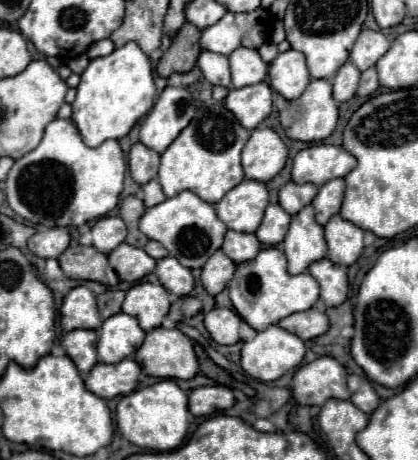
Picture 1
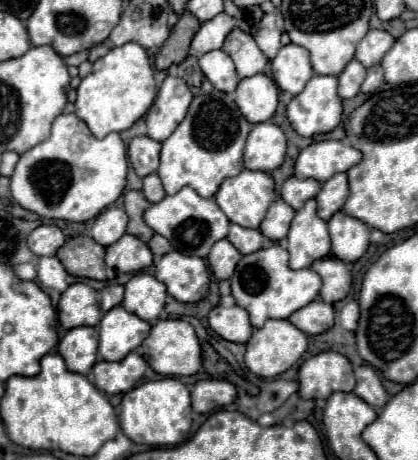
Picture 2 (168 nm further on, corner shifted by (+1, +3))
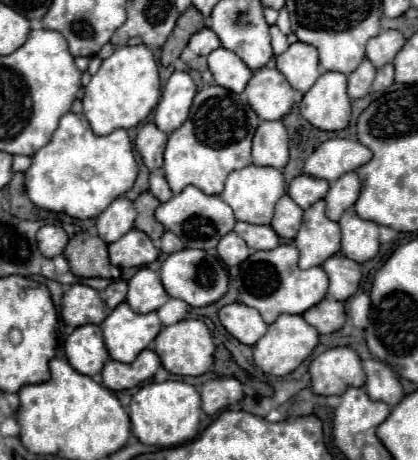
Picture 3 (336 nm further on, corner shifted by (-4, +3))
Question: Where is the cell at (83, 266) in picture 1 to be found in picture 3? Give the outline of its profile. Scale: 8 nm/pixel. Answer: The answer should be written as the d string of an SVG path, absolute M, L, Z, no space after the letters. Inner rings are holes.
M88 232L76 234L68 242L64 256L66 256L74 276L80 276L80 278L110 278L108 244L98 236L92 236Z

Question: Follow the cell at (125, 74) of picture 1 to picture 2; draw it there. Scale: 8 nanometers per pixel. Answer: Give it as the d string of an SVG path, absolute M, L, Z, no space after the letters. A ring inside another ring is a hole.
M135 42L111 48L103 58L93 64L93 72L85 76L77 88L75 114L89 126L93 136L105 138L111 132L131 128L153 104L157 84L145 48Z

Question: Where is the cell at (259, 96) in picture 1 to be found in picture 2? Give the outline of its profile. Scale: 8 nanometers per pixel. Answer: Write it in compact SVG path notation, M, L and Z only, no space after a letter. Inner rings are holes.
M255 74L239 82L235 90L235 100L241 108L241 114L249 122L267 122L277 110L279 88L267 74Z

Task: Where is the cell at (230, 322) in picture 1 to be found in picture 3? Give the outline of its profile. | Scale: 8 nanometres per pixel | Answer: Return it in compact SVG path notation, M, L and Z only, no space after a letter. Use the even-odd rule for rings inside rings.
M240 302L236 304L228 304L224 308L220 308L220 324L242 344L254 344L258 338L262 338L268 330L268 324L262 320L262 316L250 308L244 306Z

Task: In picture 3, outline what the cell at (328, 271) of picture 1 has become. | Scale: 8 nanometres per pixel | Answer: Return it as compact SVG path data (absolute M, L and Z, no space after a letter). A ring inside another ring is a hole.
M336 254L330 260L326 260L322 264L322 268L330 278L330 286L328 286L330 298L344 302L358 290L360 278L362 278L358 262L346 258L342 254Z

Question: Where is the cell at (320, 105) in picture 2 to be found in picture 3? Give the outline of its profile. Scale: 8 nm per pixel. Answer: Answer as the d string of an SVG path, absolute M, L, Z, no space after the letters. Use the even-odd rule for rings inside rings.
M324 72L298 104L302 118L320 130L342 130L350 120L350 98L346 94L346 76Z

